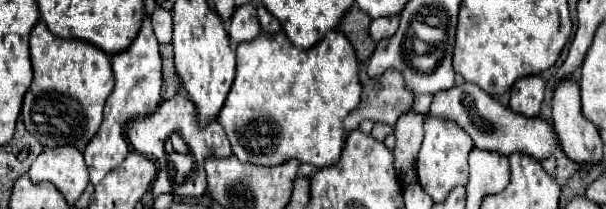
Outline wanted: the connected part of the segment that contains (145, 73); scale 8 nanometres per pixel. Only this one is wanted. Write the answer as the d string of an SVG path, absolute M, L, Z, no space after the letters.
M145 17L143 27L141 27L137 39L131 43L131 47L127 51L111 57L111 65L113 65L113 75L115 75L115 89L107 97L105 111L103 111L103 123L101 123L99 131L95 133L95 137L85 147L85 161L89 167L91 185L97 185L129 153L129 143L125 137L125 125L133 117L151 115L161 103L161 85L163 85L161 55L159 55L159 43L153 35L149 17Z

